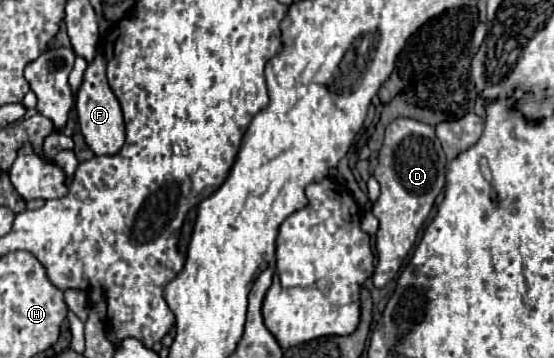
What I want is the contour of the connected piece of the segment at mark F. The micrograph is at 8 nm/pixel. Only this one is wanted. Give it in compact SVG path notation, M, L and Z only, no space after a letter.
M101 53L95 55L95 59L89 63L83 75L83 83L77 89L75 95L75 107L77 107L77 117L79 117L79 127L81 133L89 145L89 149L95 155L115 155L123 143L125 143L125 123L123 123L123 113L121 105L117 101L117 95L107 83L107 61Z

